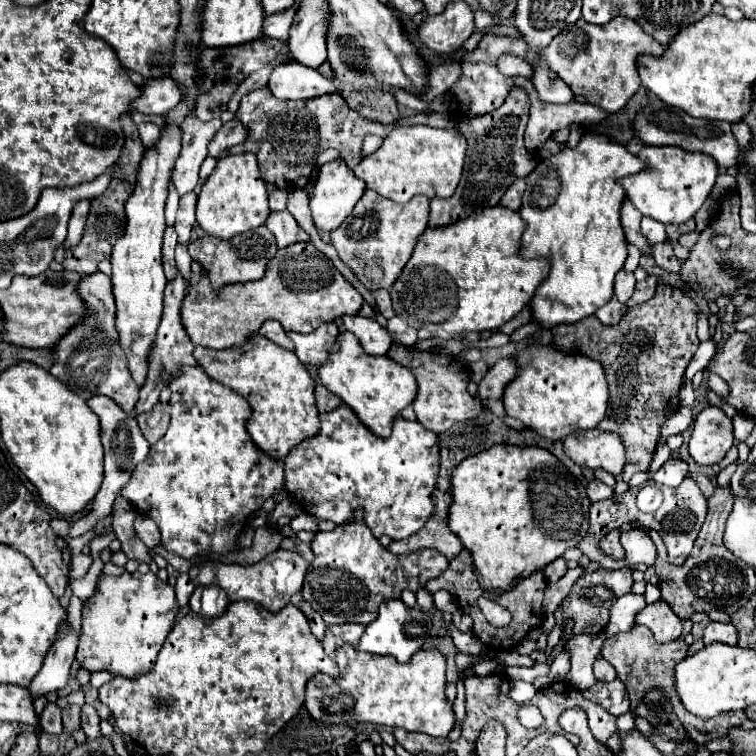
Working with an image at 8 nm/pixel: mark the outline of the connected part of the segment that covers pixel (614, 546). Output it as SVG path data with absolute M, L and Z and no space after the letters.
M615 529L611 531L603 541L601 541L601 549L609 555L613 555L615 559L620 560L625 556L625 551L621 547L621 530Z

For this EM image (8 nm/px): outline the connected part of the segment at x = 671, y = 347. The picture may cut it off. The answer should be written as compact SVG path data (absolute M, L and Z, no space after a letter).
M659 283L655 295L641 305L629 307L627 313L623 315L621 323L615 327L601 325L601 321L595 315L591 315L591 317L581 319L579 323L557 325L551 329L553 341L559 349L583 353L583 355L603 363L603 367L605 367L611 399L609 399L607 415L601 421L599 429L617 433L625 445L627 461L625 461L625 467L621 473L623 481L629 481L635 473L649 469L655 447L657 447L657 439L659 439L659 427L669 415L673 415L679 409L679 389L683 383L683 375L685 375L685 369L687 369L689 361L693 359L695 351L699 349L697 315L699 315L699 307L689 295L685 295L681 289Z

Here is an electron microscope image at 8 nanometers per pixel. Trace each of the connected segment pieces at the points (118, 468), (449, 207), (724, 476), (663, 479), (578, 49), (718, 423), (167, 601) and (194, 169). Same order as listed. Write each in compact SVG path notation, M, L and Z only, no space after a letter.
M91 397L87 401L87 405L91 407L91 411L101 421L101 441L103 441L103 449L105 449L105 479L103 479L103 485L101 485L99 493L91 501L91 507L87 509L87 513L81 519L71 521L71 529L69 529L71 537L79 537L79 535L85 535L85 533L93 531L93 527L101 519L107 519L111 515L111 505L113 505L115 497L127 485L127 481L129 481L133 469L137 467L137 463L141 463L145 459L145 455L149 453L149 443L141 435L137 419L133 415L127 415L121 407L117 407L117 403L113 399L109 399L109 397Z
M513 87L505 103L493 113L487 113L479 119L455 121L457 129L461 129L461 133L465 135L469 143L467 159L463 165L463 177L453 197L431 201L431 215L429 215L431 227L449 225L449 223L469 217L475 211L497 205L505 189L517 177L525 179L531 173L531 169L535 167L535 159L533 155L527 153L523 145L523 131L527 125L527 117L529 117L529 93L523 87Z
M737 461L735 463L731 463L731 465L727 465L725 469L721 469L719 471L719 475L717 475L717 489L727 489L729 487L729 479L731 479L731 475L733 475L733 471L737 469Z
M669 459L659 471L655 471L653 479L661 485L669 485L669 487L679 487L681 481L689 475L689 467L685 461L681 459Z
M617 17L605 23L605 27L593 27L593 23L585 23L579 19L573 27L565 27L541 51L529 51L527 61L545 59L545 65L563 79L575 95L583 95L591 105L601 107L607 113L615 113L627 105L627 101L637 93L641 87L641 79L637 73L637 57L643 53L661 55L665 49L657 43L651 35L645 35L633 19Z
M705 407L693 423L689 455L699 465L717 465L733 445L733 423L721 407Z
M101 573L95 593L83 603L81 635L75 659L87 671L109 671L113 675L137 677L151 671L173 619L179 611L175 591L155 573L123 573L119 577Z
M189 115L189 119L183 121L183 147L171 177L179 195L193 191L199 183L199 165L207 157L207 145L219 127L221 119L203 123L195 115Z

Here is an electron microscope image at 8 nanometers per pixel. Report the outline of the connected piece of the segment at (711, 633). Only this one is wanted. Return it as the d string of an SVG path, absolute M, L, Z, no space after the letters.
M709 623L703 629L703 641L713 643L713 641L723 641L729 645L737 645L737 631L731 623Z

